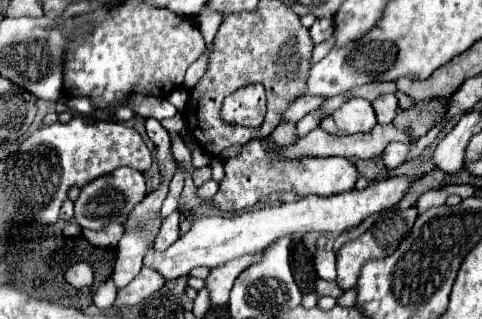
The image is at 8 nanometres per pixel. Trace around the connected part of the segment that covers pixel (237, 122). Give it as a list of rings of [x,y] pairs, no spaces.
[[[250,84],[230,94],[222,104],[222,120],[234,126],[258,128],[266,114],[266,94],[260,84]]]

